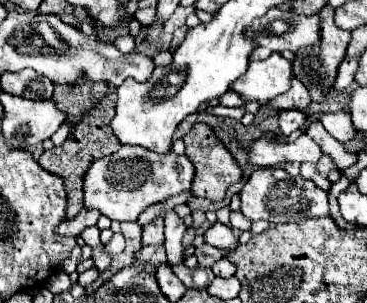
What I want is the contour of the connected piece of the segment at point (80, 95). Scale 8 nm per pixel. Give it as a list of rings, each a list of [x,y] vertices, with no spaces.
[[[81,77],[73,85],[55,85],[53,99],[57,101],[57,107],[67,113],[67,121],[77,125],[83,115],[108,94],[108,87],[105,83],[89,83],[89,79]]]

